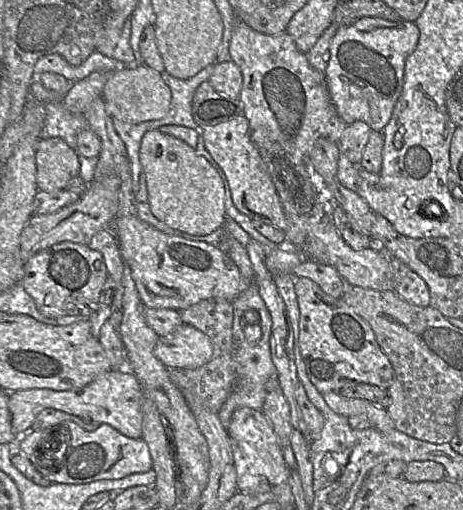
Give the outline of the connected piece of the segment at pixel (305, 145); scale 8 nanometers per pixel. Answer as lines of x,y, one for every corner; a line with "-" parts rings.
236,20
229,44
231,60
241,69
243,76
239,99
244,109
243,115
249,122
249,136
258,149
260,156
268,159
270,144
278,145
289,154
290,160
301,164
303,160
309,163
309,154
321,138
332,142
339,141
346,124
339,117
329,95
323,73
313,68
306,54
301,52
291,35
283,32
276,35
260,33
241,20

